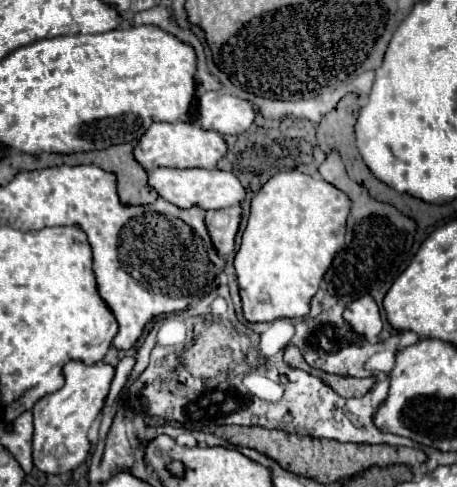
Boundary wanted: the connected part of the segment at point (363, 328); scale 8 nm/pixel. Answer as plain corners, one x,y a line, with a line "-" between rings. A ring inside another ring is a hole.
361,297
353,301
345,311
343,311
345,321
351,325
351,329
359,335
363,335
369,341
377,341
377,335
381,333
383,321
377,303
371,297

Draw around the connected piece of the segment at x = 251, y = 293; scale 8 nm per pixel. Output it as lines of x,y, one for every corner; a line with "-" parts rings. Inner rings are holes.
299,171
277,173
263,183
251,199
247,227
233,263
243,301
243,317
247,321
275,321
281,317
301,319
309,313
309,301
317,293
325,271
343,245
349,207
351,201
343,191
329,185
325,179
313,179

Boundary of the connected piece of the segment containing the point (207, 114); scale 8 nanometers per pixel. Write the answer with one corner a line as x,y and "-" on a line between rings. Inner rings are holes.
205,91
197,97
197,119
199,119
201,127
213,129
221,135
239,135
239,133
247,131
255,119
255,115
257,115
257,109
249,101
243,101
233,95
217,97
215,91

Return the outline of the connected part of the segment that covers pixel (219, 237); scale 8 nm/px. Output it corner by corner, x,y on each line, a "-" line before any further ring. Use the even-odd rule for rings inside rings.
239,205
205,213
205,225
209,229
209,237
213,237
213,247
217,249
217,253
221,253
221,257
227,257
235,247
239,219
241,219

